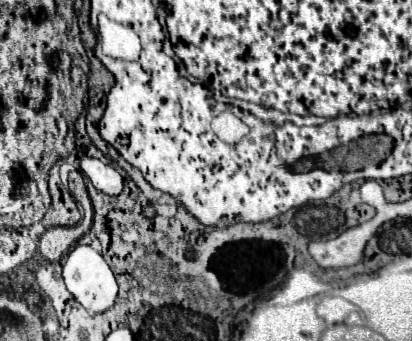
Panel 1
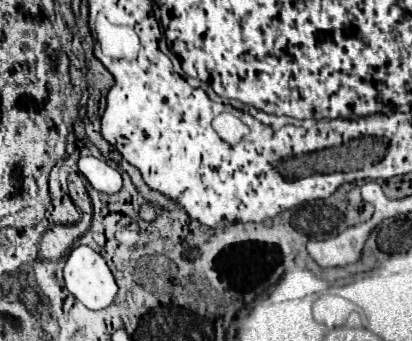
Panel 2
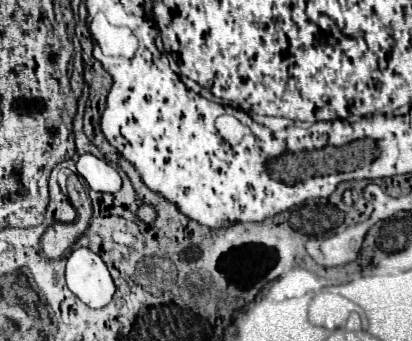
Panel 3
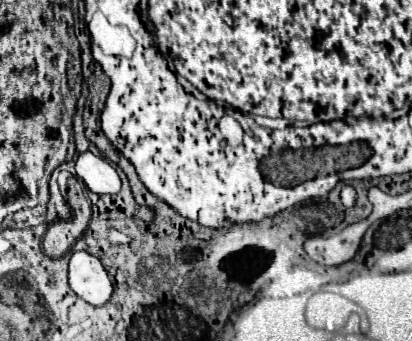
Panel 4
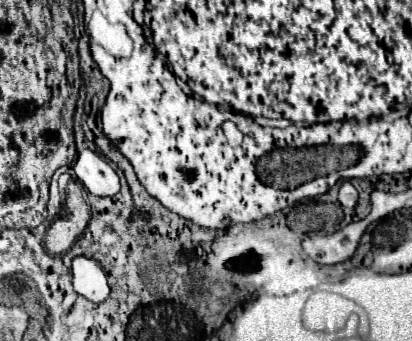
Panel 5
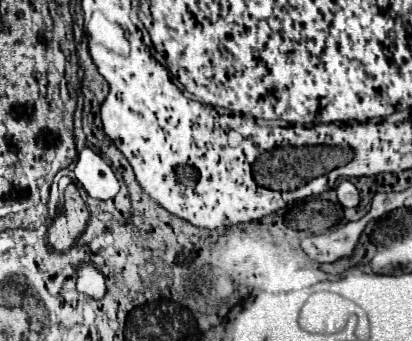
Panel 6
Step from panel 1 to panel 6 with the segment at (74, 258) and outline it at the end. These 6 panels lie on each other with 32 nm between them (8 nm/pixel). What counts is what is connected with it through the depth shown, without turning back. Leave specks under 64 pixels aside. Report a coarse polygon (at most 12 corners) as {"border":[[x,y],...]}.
{"border":[[90,262],[78,266],[80,292],[94,300],[106,294],[104,276]]}

